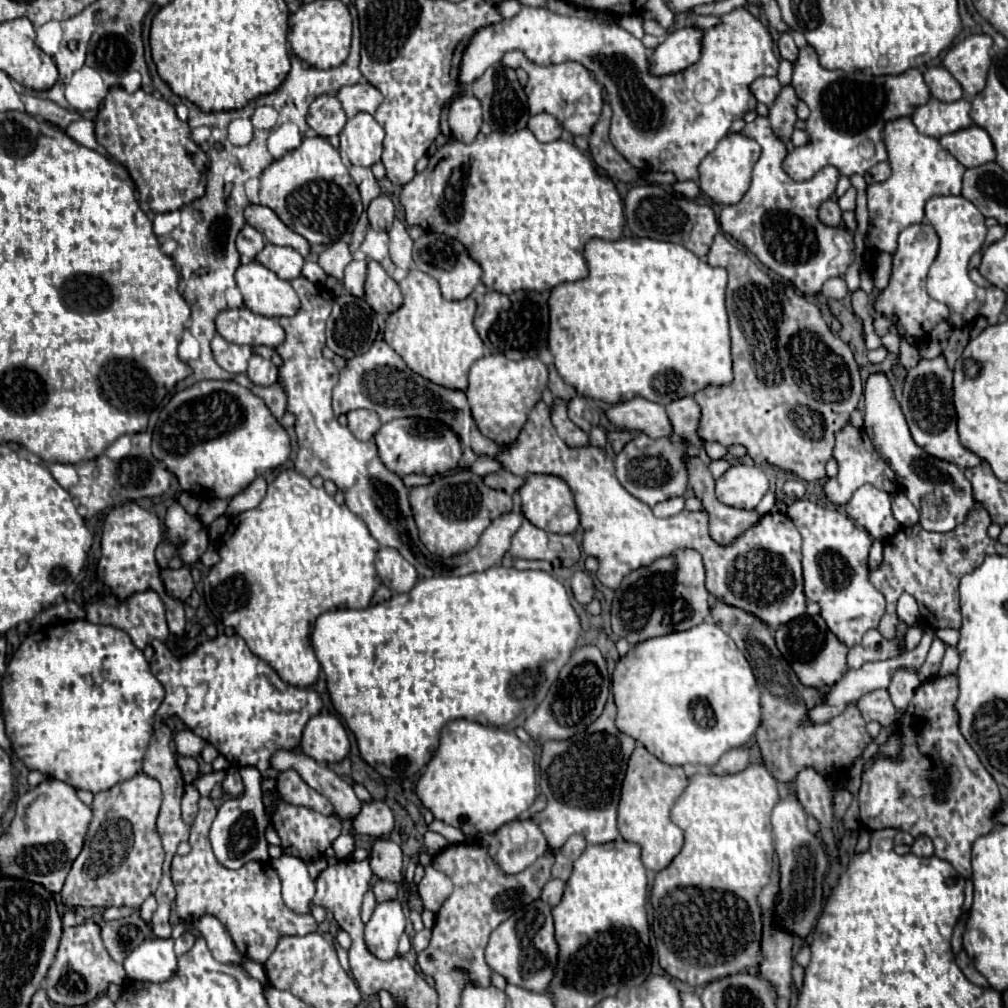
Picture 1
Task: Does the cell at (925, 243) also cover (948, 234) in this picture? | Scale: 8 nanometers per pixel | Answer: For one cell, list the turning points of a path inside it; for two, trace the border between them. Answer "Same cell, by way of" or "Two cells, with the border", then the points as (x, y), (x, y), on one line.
Two cells, with the border (925, 219), (935, 228), (939, 236), (939, 252), (928, 272), (926, 280), (927, 291), (933, 299), (944, 303), (949, 308), (947, 320)

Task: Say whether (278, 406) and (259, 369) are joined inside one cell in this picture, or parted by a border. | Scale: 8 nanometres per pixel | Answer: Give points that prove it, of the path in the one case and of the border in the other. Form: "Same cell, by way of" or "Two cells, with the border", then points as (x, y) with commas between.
Two cells, with the border (249, 385), (266, 387), (278, 382)

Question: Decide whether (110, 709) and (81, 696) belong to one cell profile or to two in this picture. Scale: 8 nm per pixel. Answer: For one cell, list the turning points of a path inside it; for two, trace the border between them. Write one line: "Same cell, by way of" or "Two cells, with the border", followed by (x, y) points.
Same cell, by way of (87, 721)

